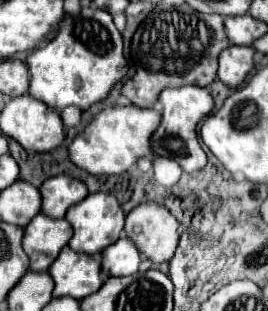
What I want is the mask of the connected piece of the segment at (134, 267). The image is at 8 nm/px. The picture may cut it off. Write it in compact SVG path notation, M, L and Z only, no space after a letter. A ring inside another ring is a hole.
M122 236L118 242L102 252L102 272L108 276L130 276L136 274L140 266L140 250L136 244Z

